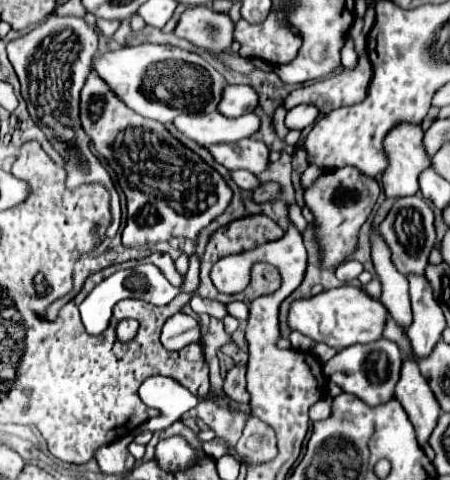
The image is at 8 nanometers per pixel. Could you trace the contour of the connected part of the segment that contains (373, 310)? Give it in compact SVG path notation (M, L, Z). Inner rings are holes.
M339 286L323 290L317 296L299 298L291 304L287 316L287 324L291 330L301 332L313 342L323 342L335 350L379 340L383 334L385 320L387 320L387 310L383 308L383 304L369 298L365 290L357 286Z

